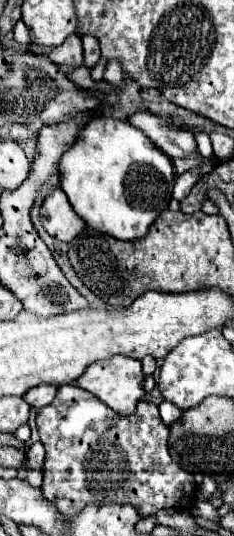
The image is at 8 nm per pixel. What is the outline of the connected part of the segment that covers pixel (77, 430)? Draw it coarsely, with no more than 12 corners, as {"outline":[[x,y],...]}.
{"outline":[[59,385],[37,411],[41,491],[63,519],[189,511],[195,479],[157,405],[121,417]]}

